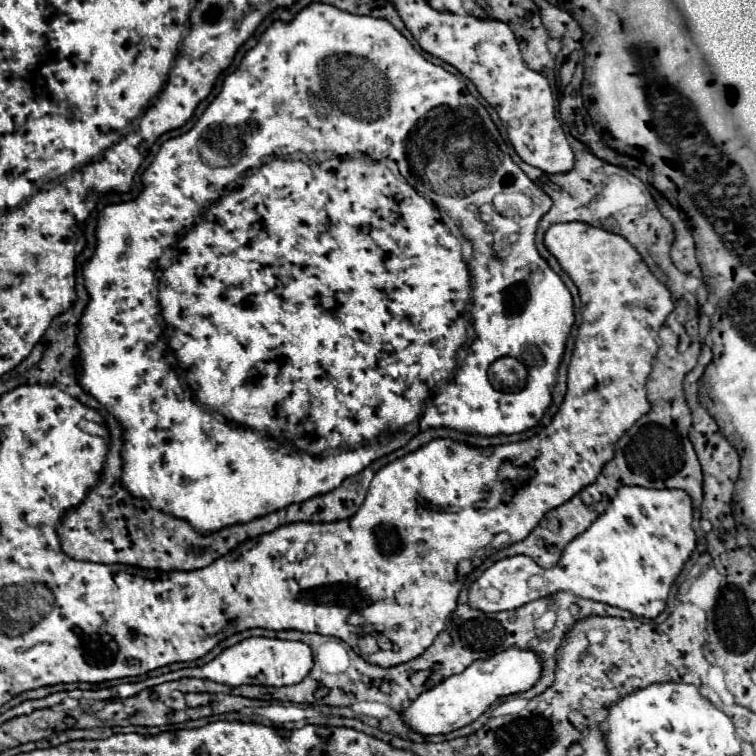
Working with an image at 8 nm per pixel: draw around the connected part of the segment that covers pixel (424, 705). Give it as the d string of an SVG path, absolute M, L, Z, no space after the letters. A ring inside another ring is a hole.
M511 647L489 659L479 659L471 663L463 673L451 675L439 685L423 691L407 709L401 711L401 719L411 731L421 735L451 733L475 721L499 697L531 689L537 683L539 675L541 675L541 659L537 657L537 653Z

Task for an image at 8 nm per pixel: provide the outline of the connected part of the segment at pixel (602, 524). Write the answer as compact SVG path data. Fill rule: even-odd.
M623 485L617 489L617 495L611 499L607 511L599 515L587 531L583 531L581 535L577 535L573 541L567 543L555 567L551 569L537 567L537 563L527 555L513 555L501 559L493 563L489 569L485 569L477 581L473 581L473 585L469 587L469 605L483 613L495 613L495 611L517 609L529 601L535 601L537 597L547 597L557 591L571 591L585 599L627 609L637 617L655 619L665 609L671 585L679 575L683 563L689 559L691 551L695 549L691 513L693 513L691 497L681 489L645 489L637 485L635 487Z

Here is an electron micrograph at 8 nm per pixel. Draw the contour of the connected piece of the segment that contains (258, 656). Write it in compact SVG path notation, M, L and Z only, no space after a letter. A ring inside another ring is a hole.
M249 637L233 647L223 649L213 661L201 667L185 667L179 671L165 673L165 681L175 681L183 677L199 677L209 679L215 683L239 687L239 685L262 685L283 687L295 685L303 681L313 667L311 649L301 641L281 641L281 639L267 639L267 637Z

